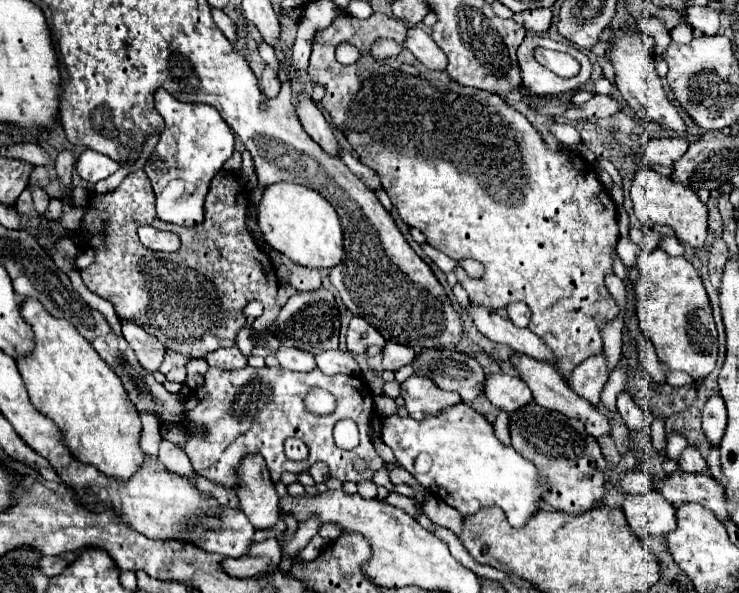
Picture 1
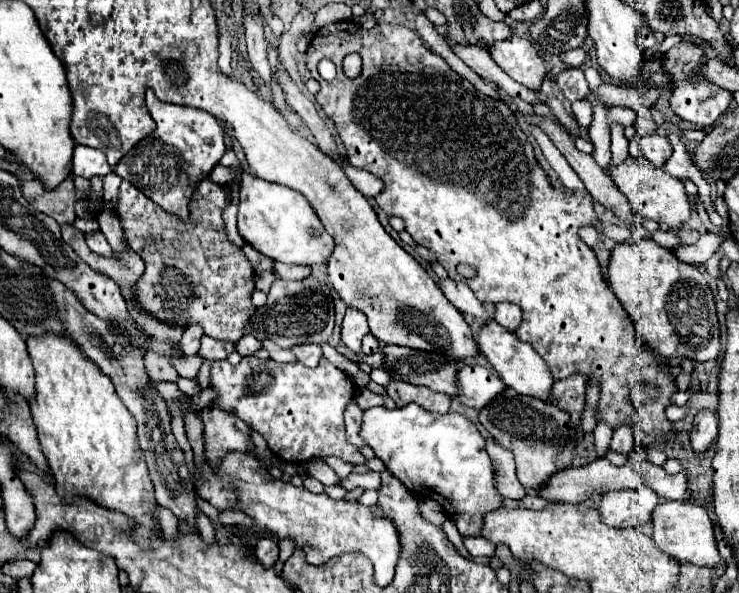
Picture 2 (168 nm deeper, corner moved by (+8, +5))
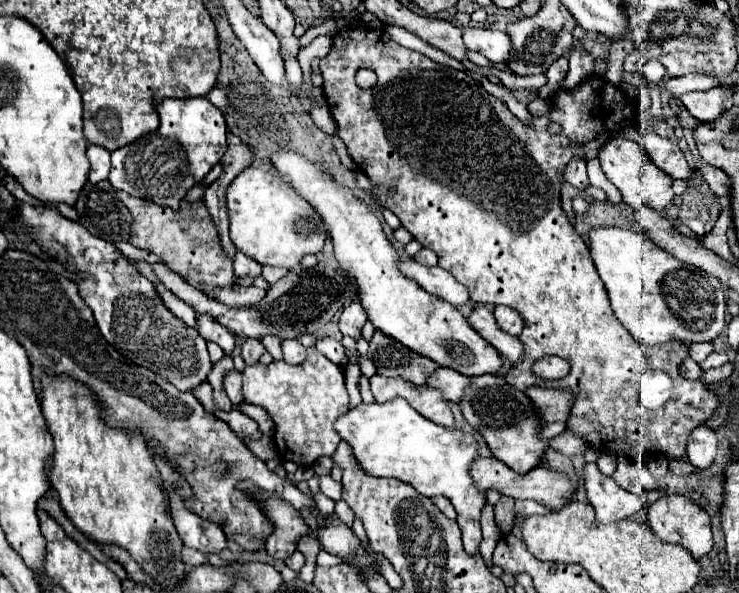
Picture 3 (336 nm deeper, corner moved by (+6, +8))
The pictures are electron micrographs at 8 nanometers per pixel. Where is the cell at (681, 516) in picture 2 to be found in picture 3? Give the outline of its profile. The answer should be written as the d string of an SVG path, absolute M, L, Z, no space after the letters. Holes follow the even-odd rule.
M680 494L660 496L656 502L652 502L648 506L648 526L660 540L688 548L694 558L702 558L704 554L708 554L712 550L710 516L686 496L680 496Z

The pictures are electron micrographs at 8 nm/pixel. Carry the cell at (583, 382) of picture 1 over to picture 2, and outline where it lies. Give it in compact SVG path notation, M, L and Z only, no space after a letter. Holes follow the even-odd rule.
M570 375L568 379L560 379L552 385L552 403L568 411L574 425L580 425L582 421L586 383L586 375Z

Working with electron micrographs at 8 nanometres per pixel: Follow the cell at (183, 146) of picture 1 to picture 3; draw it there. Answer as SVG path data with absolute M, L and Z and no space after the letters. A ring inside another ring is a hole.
M166 98L156 106L160 128L112 152L110 184L134 198L144 198L178 210L186 192L218 164L226 152L222 112L208 98Z

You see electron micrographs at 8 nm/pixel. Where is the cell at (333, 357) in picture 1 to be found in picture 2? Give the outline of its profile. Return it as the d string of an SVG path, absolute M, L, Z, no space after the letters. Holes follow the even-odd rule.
M296 345L296 347L292 347L292 351L298 357L298 361L304 363L306 367L316 367L316 363L322 359L320 345Z

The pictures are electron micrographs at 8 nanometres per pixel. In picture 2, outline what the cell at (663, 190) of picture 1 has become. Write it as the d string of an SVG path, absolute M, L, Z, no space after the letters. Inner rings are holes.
M628 157L624 163L620 163L618 167L612 169L612 181L626 195L634 213L638 213L646 219L654 219L658 223L666 223L670 229L680 229L680 225L690 221L692 203L686 195L684 183L680 179L664 173L662 169L652 167L652 163L648 163L646 159L640 161L640 159Z

